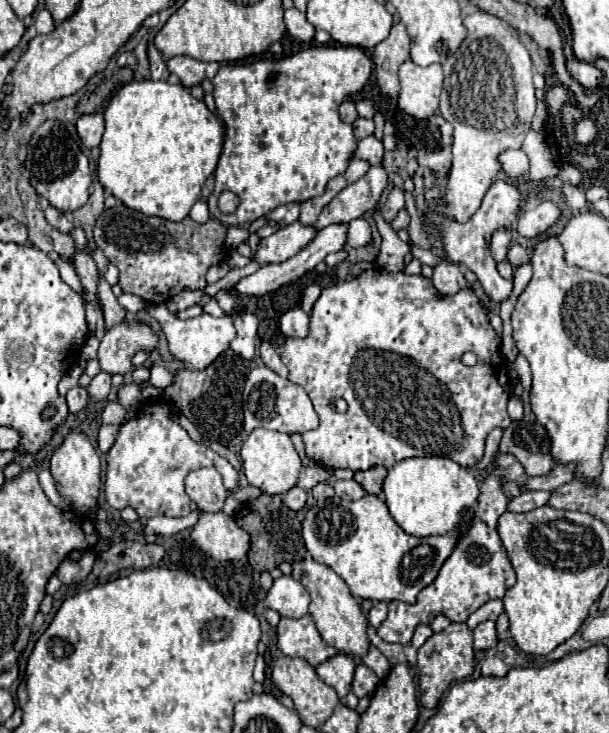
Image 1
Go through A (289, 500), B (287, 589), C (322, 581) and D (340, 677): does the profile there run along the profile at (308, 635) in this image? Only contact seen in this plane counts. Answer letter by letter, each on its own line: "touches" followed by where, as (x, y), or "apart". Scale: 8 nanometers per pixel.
A: apart
B: touches (294, 618)
C: touches (321, 635)
D: touches (328, 658)

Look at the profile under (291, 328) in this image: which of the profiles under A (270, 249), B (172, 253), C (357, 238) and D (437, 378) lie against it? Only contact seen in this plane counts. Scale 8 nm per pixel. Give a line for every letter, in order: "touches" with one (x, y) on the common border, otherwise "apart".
A: apart
B: apart
C: apart
D: touches (305, 335)

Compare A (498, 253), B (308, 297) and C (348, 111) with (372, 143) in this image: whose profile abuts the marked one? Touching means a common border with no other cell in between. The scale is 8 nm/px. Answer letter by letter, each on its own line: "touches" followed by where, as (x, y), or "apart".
A: apart
B: apart
C: apart

